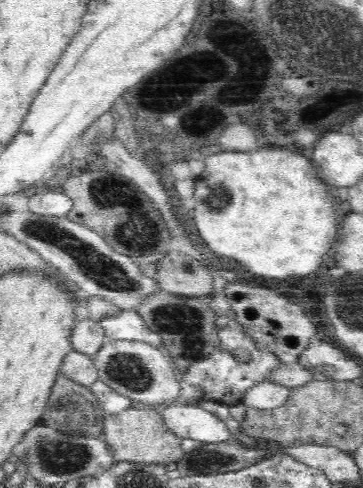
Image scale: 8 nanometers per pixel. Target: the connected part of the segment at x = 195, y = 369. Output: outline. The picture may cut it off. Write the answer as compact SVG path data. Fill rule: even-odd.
M236 319L230 320L218 332L220 348L212 351L208 357L189 365L179 381L180 393L178 399L172 401L174 404L200 406L203 402L212 401L224 405L233 406L242 403L243 396L257 383L270 382L270 375L274 369L278 369L283 363L276 354L262 350L256 342L252 342L250 334L246 334L244 326ZM244 349L250 355L250 361L242 363L238 361L232 351Z

